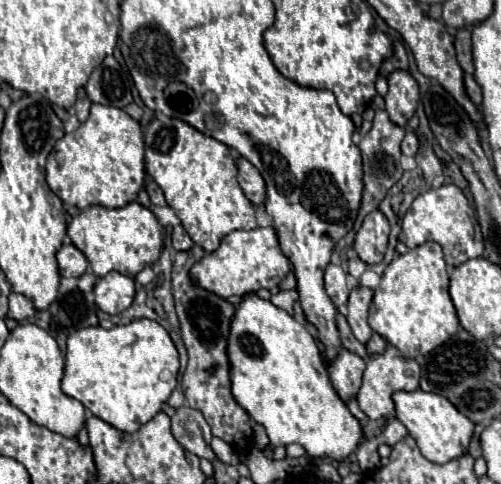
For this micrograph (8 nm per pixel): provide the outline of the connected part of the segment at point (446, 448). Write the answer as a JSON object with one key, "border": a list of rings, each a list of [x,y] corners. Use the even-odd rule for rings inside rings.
{"border":[[[413,390],[413,392],[393,392],[393,402],[395,402],[395,418],[407,428],[409,436],[415,438],[421,454],[435,462],[435,464],[445,464],[449,460],[455,460],[457,456],[463,456],[469,450],[469,440],[473,436],[475,424],[457,412],[445,396],[437,396],[433,392],[423,392],[423,390]]]}

